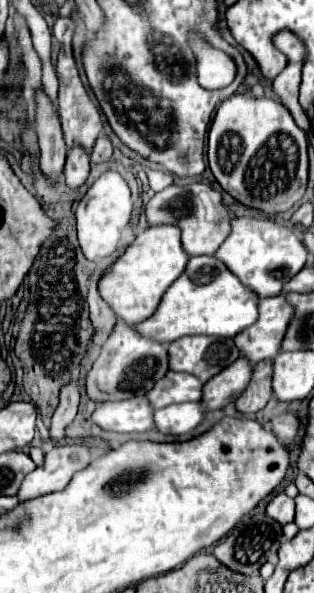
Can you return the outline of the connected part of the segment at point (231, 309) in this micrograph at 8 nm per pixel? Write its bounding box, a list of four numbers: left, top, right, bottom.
[135,255,257,343]

